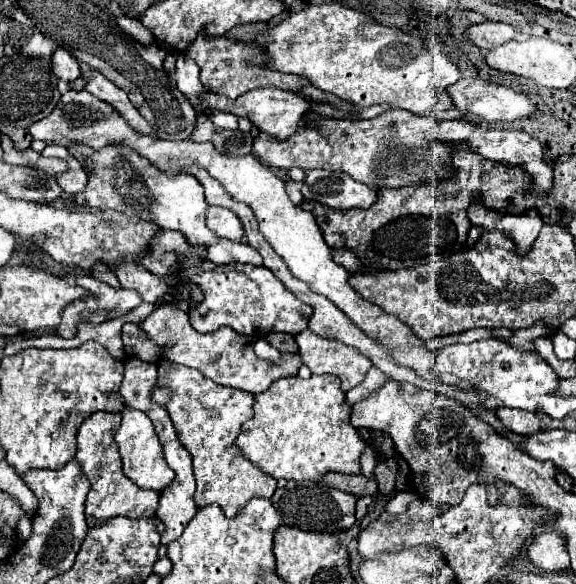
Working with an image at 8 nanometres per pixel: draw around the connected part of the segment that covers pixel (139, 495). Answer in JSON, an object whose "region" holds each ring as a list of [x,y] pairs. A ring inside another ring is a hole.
{"region":[[[95,413],[89,419],[85,419],[77,433],[77,453],[75,461],[81,467],[81,473],[89,479],[91,489],[85,499],[85,519],[89,527],[97,527],[101,523],[107,523],[113,517],[129,517],[129,519],[141,519],[141,517],[153,517],[159,495],[155,491],[139,489],[135,483],[131,483],[121,469],[121,457],[113,439],[115,425],[119,425],[119,413]]]}

